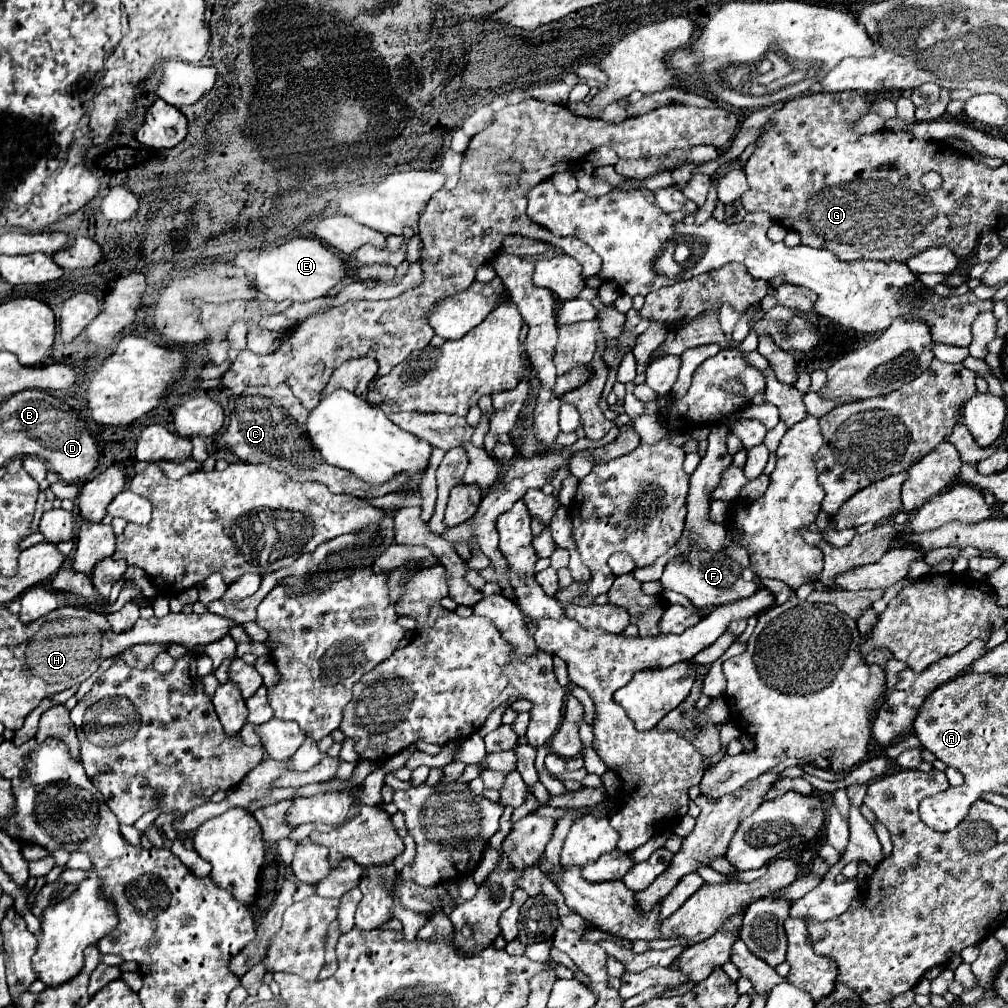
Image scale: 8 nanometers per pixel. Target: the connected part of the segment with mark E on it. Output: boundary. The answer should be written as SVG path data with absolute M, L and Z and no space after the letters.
M291 239L287 245L275 249L245 251L235 257L235 265L245 269L247 277L255 281L259 293L267 299L291 299L293 303L307 303L327 297L327 293L349 275L345 263L317 239Z

